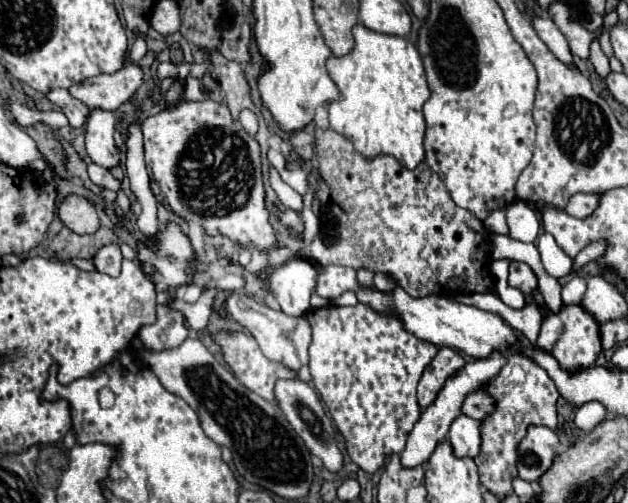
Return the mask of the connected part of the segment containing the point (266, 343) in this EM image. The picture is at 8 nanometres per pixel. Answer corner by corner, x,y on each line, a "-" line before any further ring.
233,292
225,302
225,310
231,314
233,320
237,320
243,328
247,328
251,332
251,336
257,340
261,352
269,360
279,362
295,372
309,362
307,348
311,344
311,326
305,316
287,316
285,312
273,310
243,292

